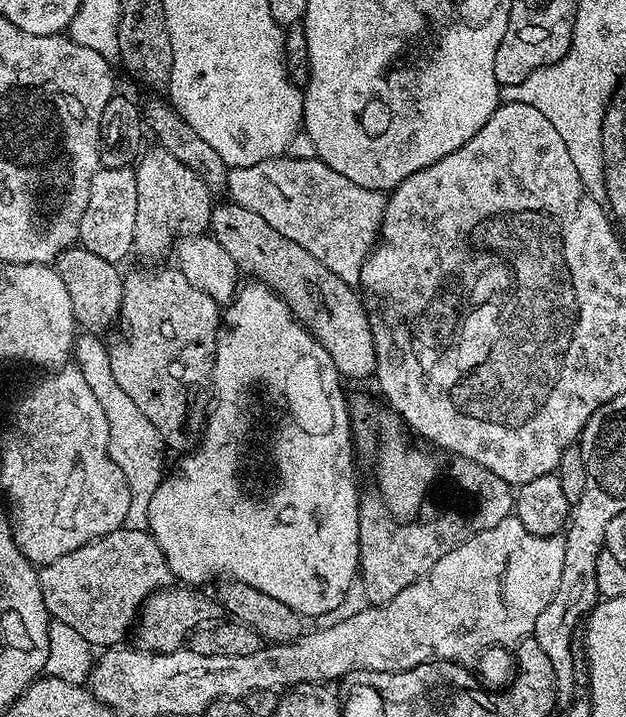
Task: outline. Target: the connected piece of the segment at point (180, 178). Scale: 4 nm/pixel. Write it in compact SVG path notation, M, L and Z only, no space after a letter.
M152 146L135 165L138 178L138 219L134 221L132 252L144 260L160 260L171 253L174 242L185 236L202 236L209 231L214 207L213 191L190 170L182 166L165 148Z

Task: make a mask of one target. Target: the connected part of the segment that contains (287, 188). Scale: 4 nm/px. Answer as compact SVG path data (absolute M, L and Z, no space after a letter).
M273 156L271 160L249 168L229 168L226 192L232 195L229 196L231 203L254 210L254 214L264 218L278 234L302 246L303 250L318 258L322 265L351 286L359 281L366 258L376 247L384 227L385 193L358 186L350 182L350 178L342 178L338 170L330 170L330 166L323 164L319 158L297 160Z

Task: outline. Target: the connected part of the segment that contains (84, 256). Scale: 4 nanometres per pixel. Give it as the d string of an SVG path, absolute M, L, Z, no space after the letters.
M82 246L67 248L55 261L54 267L62 282L66 282L66 290L70 293L70 310L74 314L77 325L88 334L104 334L108 327L115 325L120 319L122 310L122 294L124 293L124 276L117 265L106 258L98 258L98 254L90 254Z

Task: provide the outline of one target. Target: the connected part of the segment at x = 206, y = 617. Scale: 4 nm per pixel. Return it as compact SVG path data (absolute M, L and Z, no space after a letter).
M169 586L155 592L140 607L140 615L134 625L135 647L146 652L177 652L185 647L189 636L198 628L219 621L222 609L215 599L203 596L192 586Z

